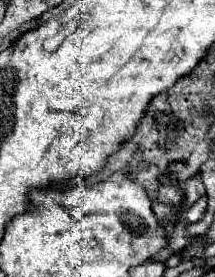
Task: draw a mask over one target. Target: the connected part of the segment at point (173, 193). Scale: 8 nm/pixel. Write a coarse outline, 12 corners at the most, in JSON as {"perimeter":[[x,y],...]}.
{"perimeter":[[161,185],[157,199],[179,205],[183,191],[173,185]]}

